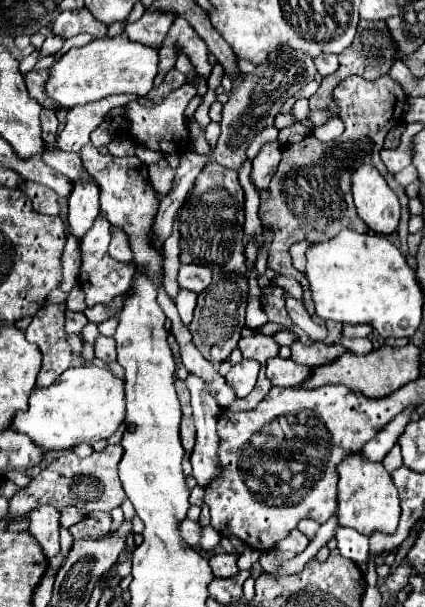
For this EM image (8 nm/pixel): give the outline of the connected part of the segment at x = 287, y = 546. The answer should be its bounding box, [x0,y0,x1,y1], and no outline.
[275,529,309,553]

